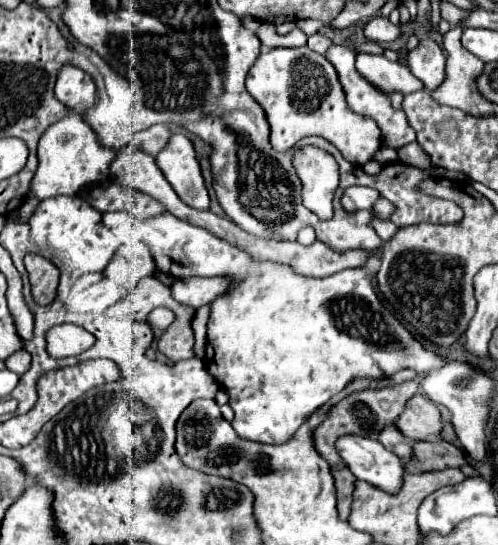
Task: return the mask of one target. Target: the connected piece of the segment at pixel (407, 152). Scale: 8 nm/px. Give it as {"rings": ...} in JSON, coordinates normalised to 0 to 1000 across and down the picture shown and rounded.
{"rings":[[[835,261],[827,264],[815,264],[807,272],[799,272],[799,286],[811,301],[819,305],[835,305],[843,312],[859,312],[867,301],[863,301],[863,286],[855,286],[851,275],[843,275],[843,268]]]}

